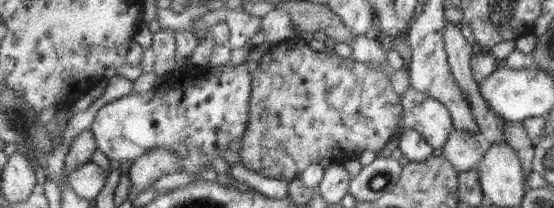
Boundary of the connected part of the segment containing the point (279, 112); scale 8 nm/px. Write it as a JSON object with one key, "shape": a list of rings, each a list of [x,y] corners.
{"shape":[[[299,35],[284,39],[277,44],[271,44],[271,48],[262,55],[261,59],[253,66],[251,72],[251,92],[249,99],[249,120],[246,133],[241,137],[242,146],[240,147],[240,161],[243,166],[246,166],[250,171],[255,171],[264,177],[283,179],[294,183],[301,171],[313,163],[320,163],[322,159],[330,159],[331,162],[343,163],[344,161],[356,158],[362,151],[378,152],[392,139],[398,129],[398,123],[403,117],[403,107],[401,97],[392,90],[390,82],[386,77],[383,65],[381,72],[369,70],[369,62],[355,60],[352,56],[342,58],[338,56],[334,49],[327,48],[324,51],[315,51],[311,49],[306,40]]]}

